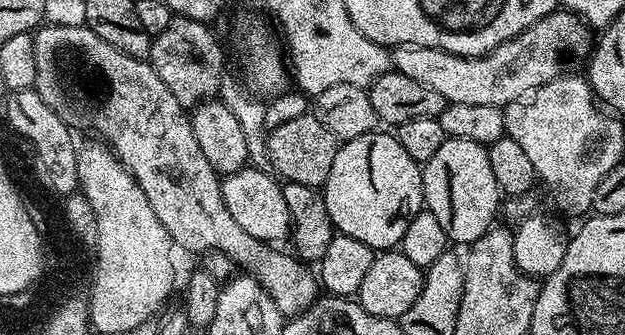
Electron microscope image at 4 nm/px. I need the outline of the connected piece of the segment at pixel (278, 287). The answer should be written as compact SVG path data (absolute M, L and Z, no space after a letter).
M74 23L46 26L39 26L33 32L36 49L36 81L33 90L37 91L44 105L48 105L48 109L60 117L60 121L74 129L79 127L82 131L95 131L98 134L95 136L109 144L118 160L130 170L140 189L144 189L144 197L148 197L152 213L156 213L156 217L160 217L160 225L168 229L171 244L175 248L183 247L186 251L197 253L224 253L243 272L260 281L272 301L282 310L283 316L293 317L307 311L320 295L320 283L315 272L293 254L285 255L278 251L282 249L277 246L264 244L249 233L244 233L244 229L232 221L232 213L228 213L228 205L224 205L220 176L212 169L212 165L208 165L204 153L200 153L200 145L196 145L187 108L176 101L153 65L144 59L128 57L128 53L120 53L120 49L108 45L108 41L96 37L96 33L92 33L88 26L77 27Z

